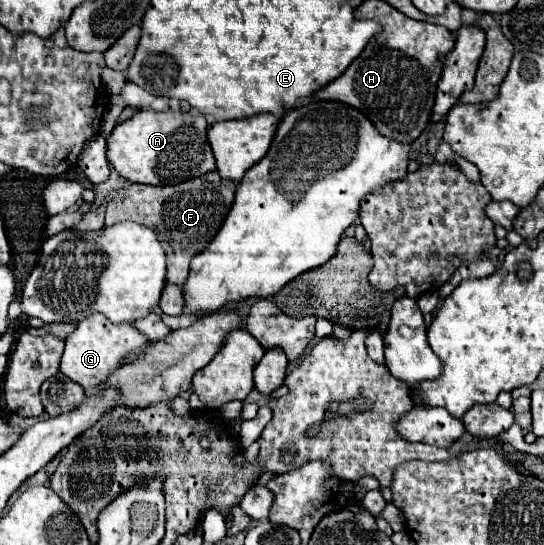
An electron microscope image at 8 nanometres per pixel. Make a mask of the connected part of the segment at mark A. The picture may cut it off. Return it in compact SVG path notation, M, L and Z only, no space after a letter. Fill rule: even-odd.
M136 112L132 118L116 124L106 138L108 162L122 178L136 184L168 186L198 178L210 170L216 170L216 160L206 138L206 126L206 118L198 112Z

